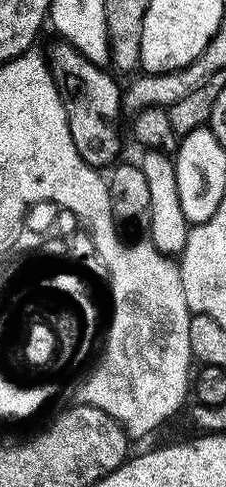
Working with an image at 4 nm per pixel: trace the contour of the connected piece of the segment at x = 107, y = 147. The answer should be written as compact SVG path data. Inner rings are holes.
M59 40L48 52L48 70L62 94L66 108L68 127L72 131L72 143L80 151L80 159L99 171L113 166L119 160L118 152L122 149L122 137L118 134L118 120L124 117L122 111L123 90L106 74L101 65L89 61L76 47L64 40Z

